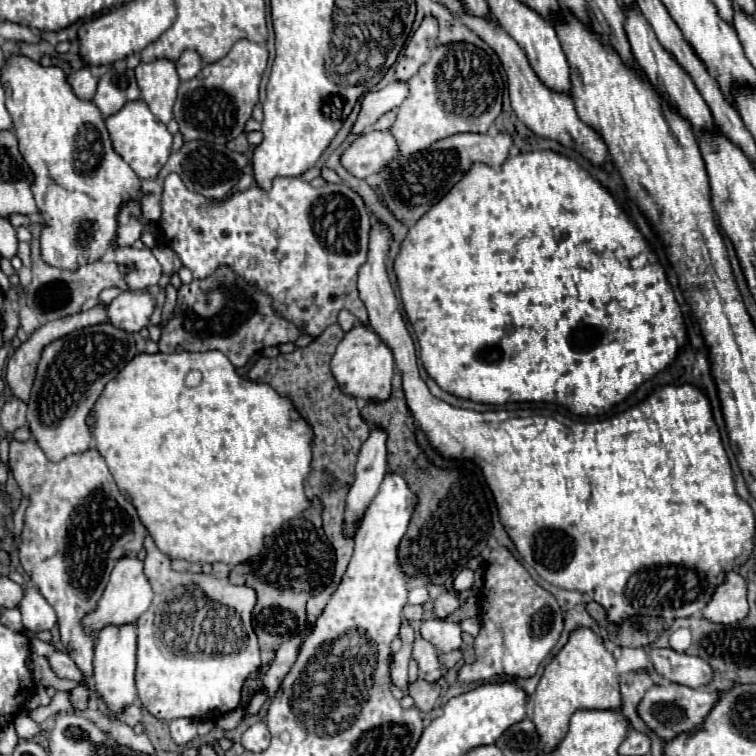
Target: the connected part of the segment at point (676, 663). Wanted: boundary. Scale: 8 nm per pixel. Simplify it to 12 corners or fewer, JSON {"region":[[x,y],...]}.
{"region":[[652,649],[660,677],[704,687],[714,673],[700,657]]}

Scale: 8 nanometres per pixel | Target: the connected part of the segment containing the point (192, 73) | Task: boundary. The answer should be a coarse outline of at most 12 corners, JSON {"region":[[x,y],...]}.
{"region":[[184,51],[176,61],[180,81],[194,79],[202,61],[196,51]]}

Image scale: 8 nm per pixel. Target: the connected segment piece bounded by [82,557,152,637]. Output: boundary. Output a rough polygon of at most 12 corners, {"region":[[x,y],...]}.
{"region":[[124,557],[94,611],[86,635],[136,623],[152,603],[142,561]]}

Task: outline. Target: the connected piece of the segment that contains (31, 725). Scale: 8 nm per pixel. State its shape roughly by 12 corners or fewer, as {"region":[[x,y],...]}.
{"region":[[26,715],[16,717],[20,739],[32,739],[40,725]]}

